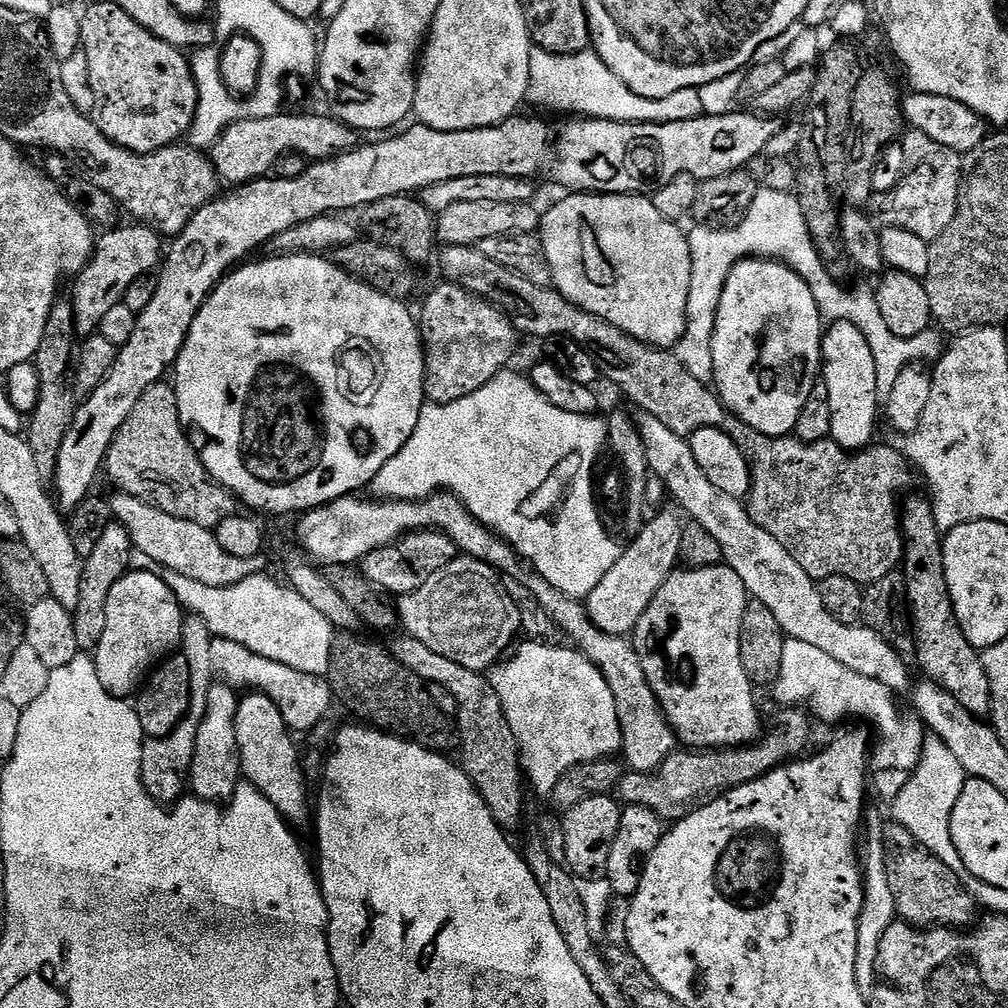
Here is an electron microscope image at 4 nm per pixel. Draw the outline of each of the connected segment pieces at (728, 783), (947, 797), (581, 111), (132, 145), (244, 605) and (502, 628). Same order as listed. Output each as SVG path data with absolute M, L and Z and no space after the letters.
M784 706L779 711L772 729L769 732L767 729L753 743L738 748L673 750L656 772L625 771L618 785L619 799L628 806L654 810L661 821L675 822L694 814L702 806L710 806L710 802L722 798L730 790L746 786L776 768L783 768L785 764L805 755L804 747L812 736L813 721L800 706Z
M925 735L918 766L909 775L906 786L902 787L897 800L890 805L890 811L896 815L893 816L895 823L906 826L906 830L914 834L914 838L923 848L930 850L930 854L934 854L943 864L950 866L950 870L958 874L958 878L969 893L976 897L977 905L984 906L987 900L998 896L997 889L983 884L977 876L969 874L950 834L950 818L954 810L954 802L958 802L958 794L962 794L965 779L966 773L962 762L954 758L954 754L947 749L946 744L937 736Z
M533 47L532 53L530 54L530 82L528 83L528 89L526 90L524 98L529 105L532 103L537 104L537 106L540 108L553 108L553 110L556 112L568 112L564 114L575 114L580 118L591 118L593 120L613 120L619 124L665 124L666 122L686 122L687 120L693 120L694 118L705 115L701 89L683 88L674 94L670 94L666 98L642 98L638 94L631 92L631 90L628 89L628 87L616 77L614 72L610 70L610 66L606 66L606 62L602 62L602 58L594 50L579 52L578 54L554 54L553 52L547 52L541 48Z
M109 2L92 4L83 9L80 17L82 38L80 46L90 62L90 86L94 90L94 106L90 113L92 121L127 152L156 152L159 148L171 148L179 138L187 137L188 129L194 122L198 92L192 77L189 57L174 45L168 45L148 29L126 14L125 10Z
M166 570L163 575L164 581L170 586L171 592L175 594L181 607L206 622L213 637L236 642L257 655L280 662L298 672L325 677L331 660L331 644L334 637L332 624L314 606L311 606L306 598L302 598L290 586L283 583L280 585L267 576L263 573L256 573L232 587L208 587L205 583L186 578L185 575L178 574L176 571Z
M457 555L456 560L438 570L426 586L399 597L403 631L430 646L434 654L458 662L458 666L466 666L475 672L491 669L513 647L512 639L522 623L519 603L515 599L512 601L500 580L501 573L485 560Z

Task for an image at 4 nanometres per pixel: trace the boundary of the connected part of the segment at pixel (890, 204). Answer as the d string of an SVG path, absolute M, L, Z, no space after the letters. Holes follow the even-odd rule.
M909 131L903 137L904 160L908 169L904 177L896 184L896 189L881 202L881 225L890 228L910 230L910 234L918 234L918 238L929 242L937 240L954 222L956 207L960 201L958 189L962 179L961 153L950 150L936 150L934 138L926 138L926 134ZM908 135L908 137L906 137Z

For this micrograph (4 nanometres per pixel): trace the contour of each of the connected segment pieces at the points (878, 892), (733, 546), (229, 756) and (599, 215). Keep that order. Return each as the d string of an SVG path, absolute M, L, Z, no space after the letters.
M884 824L867 825L868 841L862 844L862 871L864 874L864 905L858 918L858 958L856 959L856 977L858 986L864 993L871 993L876 987L876 963L878 962L878 946L882 942L882 934L897 923L894 906L894 890L890 890L890 878L886 874L886 850L884 849Z
M643 410L637 411L637 413L635 413L634 421L636 428L640 431L642 442L645 443L651 475L657 481L665 484L667 495L672 500L676 499L684 507L683 515L685 517L688 515L687 519L691 523L702 526L702 530L706 530L706 534L712 535L714 542L718 542L724 555L723 563L732 568L734 574L738 574L738 578L742 578L749 597L762 602L766 606L766 610L770 610L770 614L774 614L774 618L778 618L778 626L782 626L785 637L815 646L825 654L830 654L830 658L834 658L834 662L842 662L842 666L846 666L866 678L882 682L882 686L886 686L894 694L906 691L908 668L904 665L903 658L880 637L883 635L871 626L860 628L861 626L856 624L843 624L838 622L838 618L831 616L826 610L826 606L822 606L817 581L811 580L806 574L806 570L802 570L802 566L798 566L796 559L786 550L786 546L782 546L782 542L778 542L778 538L774 538L774 534L766 534L766 530L762 530L762 526L758 526L754 522L747 507L737 497L722 494L722 490L718 490L718 486L714 486L706 478L706 474L702 474L702 466L698 466L698 462L694 458L691 443L685 437L674 434L674 430L670 430L670 426L662 426L662 422L658 422L658 418L648 415Z
M213 683L208 701L206 714L198 726L198 738L194 746L194 758L190 773L190 792L198 800L219 805L221 802L231 801L242 783L242 769L240 767L240 753L236 751L238 738L236 737L236 705L238 696L228 684Z
M568 194L565 200L560 200L547 213L543 213L538 229L538 239L542 245L544 257L548 260L548 265L552 271L552 284L557 292L569 300L574 306L618 326L626 334L638 338L643 344L652 344L655 348L665 350L675 349L676 344L682 338L688 323L686 322L686 302L690 294L690 274L692 273L692 259L690 258L690 246L685 229L680 229L681 225L674 220L667 220L654 206L654 202L647 195L639 196L610 196L607 194Z

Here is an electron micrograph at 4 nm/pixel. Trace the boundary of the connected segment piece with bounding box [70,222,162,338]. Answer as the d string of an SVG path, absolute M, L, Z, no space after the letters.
M128 222L125 228L117 226L101 236L104 237L95 241L88 265L75 277L76 285L70 293L72 317L76 323L77 337L80 338L99 333L103 316L112 307L121 304L126 286L130 286L134 278L149 275L162 260L162 237L147 224Z

